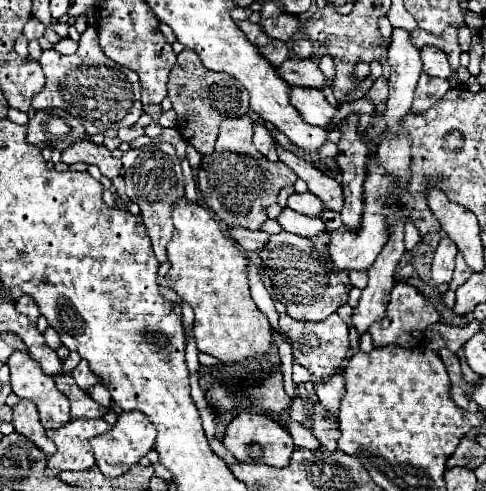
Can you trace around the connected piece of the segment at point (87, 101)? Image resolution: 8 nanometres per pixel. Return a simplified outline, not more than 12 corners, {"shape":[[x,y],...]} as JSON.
{"shape":[[92,25],[74,55],[42,51],[34,109],[68,109],[88,135],[142,115],[138,75]]}

